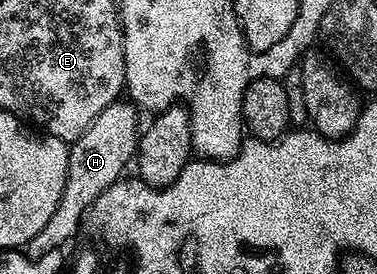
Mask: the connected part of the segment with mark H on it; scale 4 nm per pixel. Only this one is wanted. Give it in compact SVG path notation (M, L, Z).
M118 99L106 106L96 121L92 123L80 138L69 146L68 173L64 189L56 212L45 223L40 233L36 233L26 243L24 252L29 258L40 258L56 248L65 248L67 242L74 238L84 218L89 214L91 205L101 198L104 189L118 182L123 176L126 165L135 158L138 150L140 125L138 127L137 106L130 101Z

